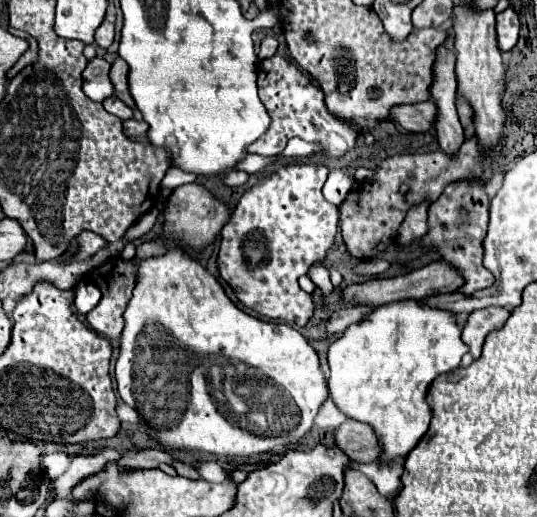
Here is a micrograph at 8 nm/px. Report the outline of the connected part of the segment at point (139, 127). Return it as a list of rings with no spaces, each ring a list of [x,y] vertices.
[[[128,119],[124,121],[124,133],[130,137],[138,137],[144,135],[148,131],[148,123],[146,121],[136,121],[136,119]]]

